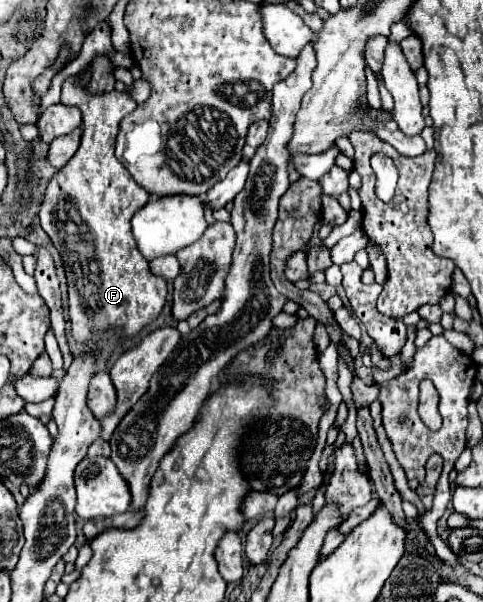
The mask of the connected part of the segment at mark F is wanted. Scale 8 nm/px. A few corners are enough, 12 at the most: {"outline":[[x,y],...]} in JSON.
{"outline":[[126,90],[62,104],[84,114],[78,152],[38,218],[64,260],[78,342],[134,336],[166,280],[130,230],[150,200],[114,156]]}

